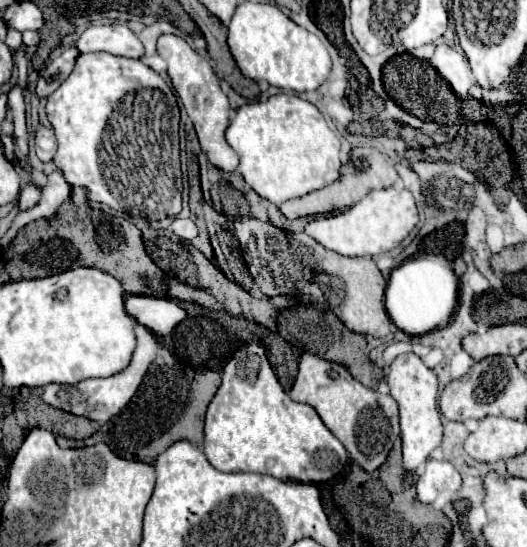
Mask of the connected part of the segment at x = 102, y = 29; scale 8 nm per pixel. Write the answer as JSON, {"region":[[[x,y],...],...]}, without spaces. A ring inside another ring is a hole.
{"region":[[[96,25],[88,27],[78,43],[76,49],[80,53],[90,51],[106,51],[120,57],[140,59],[144,55],[144,45],[140,39],[126,27],[126,25]]]}

